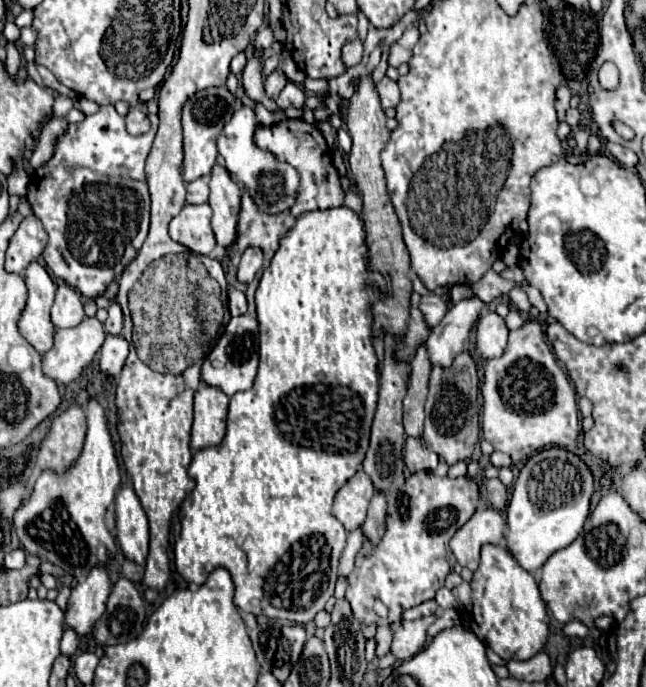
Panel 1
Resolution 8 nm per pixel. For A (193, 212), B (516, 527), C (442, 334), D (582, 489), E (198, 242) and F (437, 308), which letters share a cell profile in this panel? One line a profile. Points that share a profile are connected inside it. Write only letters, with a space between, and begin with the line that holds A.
A E
B D
C
F

